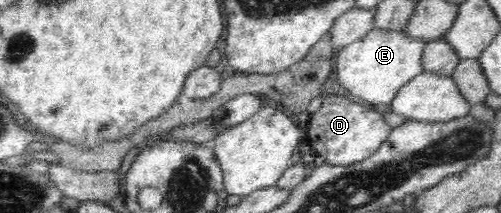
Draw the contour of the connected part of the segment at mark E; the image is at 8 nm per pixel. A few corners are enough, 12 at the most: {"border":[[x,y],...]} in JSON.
{"border":[[373,28],[339,50],[341,92],[390,104],[423,74],[425,39]]}

